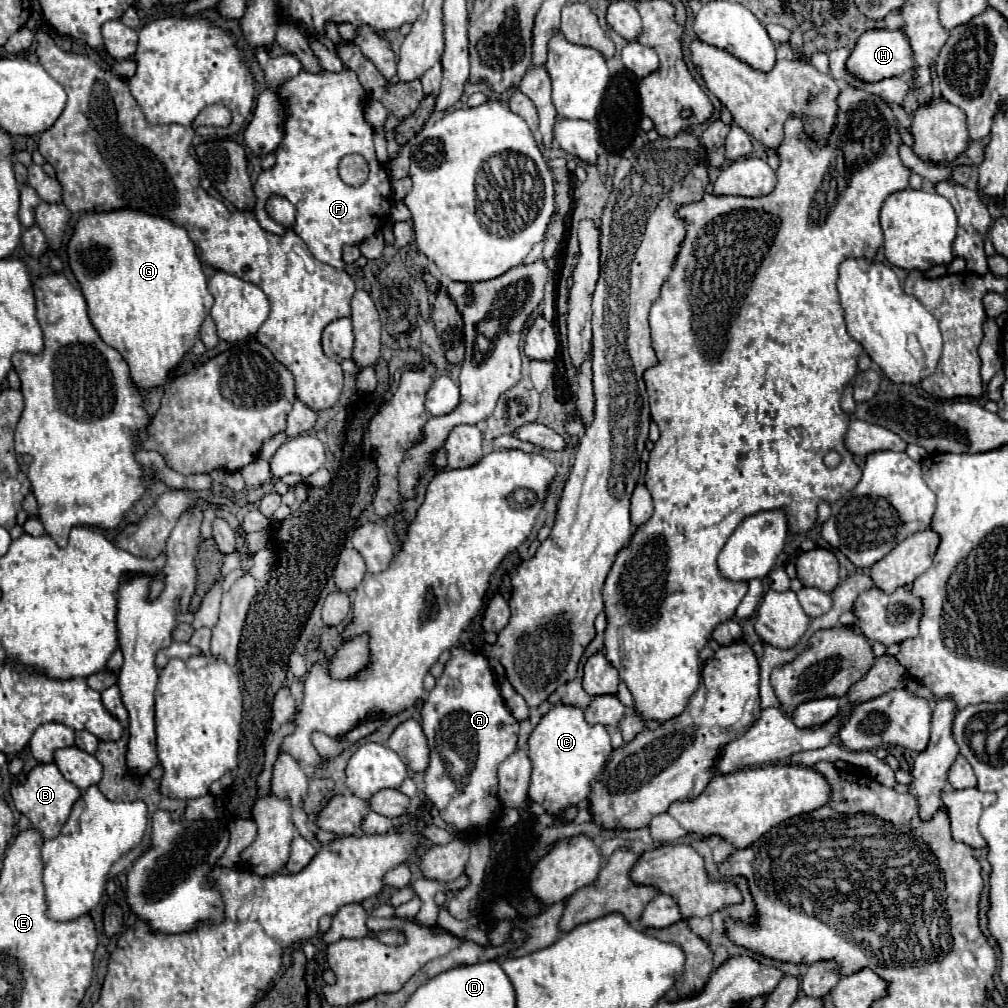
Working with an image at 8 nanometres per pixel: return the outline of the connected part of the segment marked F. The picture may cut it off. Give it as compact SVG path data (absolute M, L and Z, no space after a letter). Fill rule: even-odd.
M346 68L340 74L322 72L318 76L300 72L280 88L280 94L288 102L284 142L274 152L276 164L270 170L264 170L254 184L258 198L254 216L264 230L284 234L286 228L274 222L266 212L266 202L272 196L290 200L296 206L292 230L306 242L312 256L336 270L344 270L344 246L358 246L374 236L392 208L390 178L376 160L372 126L364 120L364 104L360 100L364 90L356 74ZM346 154L362 154L370 164L370 176L360 188L344 184L338 176L338 162Z

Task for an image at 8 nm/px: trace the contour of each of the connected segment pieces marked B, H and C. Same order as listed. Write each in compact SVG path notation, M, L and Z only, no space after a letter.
M38 764L36 768L28 772L24 782L10 786L10 794L12 794L12 802L16 810L20 810L24 816L30 818L32 826L42 832L44 840L54 838L60 832L64 822L68 820L68 814L74 802L80 798L80 790L72 782L62 778L56 764Z
M868 30L856 42L856 48L846 60L846 70L862 82L880 82L884 78L900 76L912 68L912 50L902 30Z
M554 706L528 738L528 756L532 760L532 782L528 796L546 808L548 814L558 816L570 806L586 800L590 782L604 768L608 754L612 754L610 734L604 726L590 726L584 720L584 710L574 706Z

